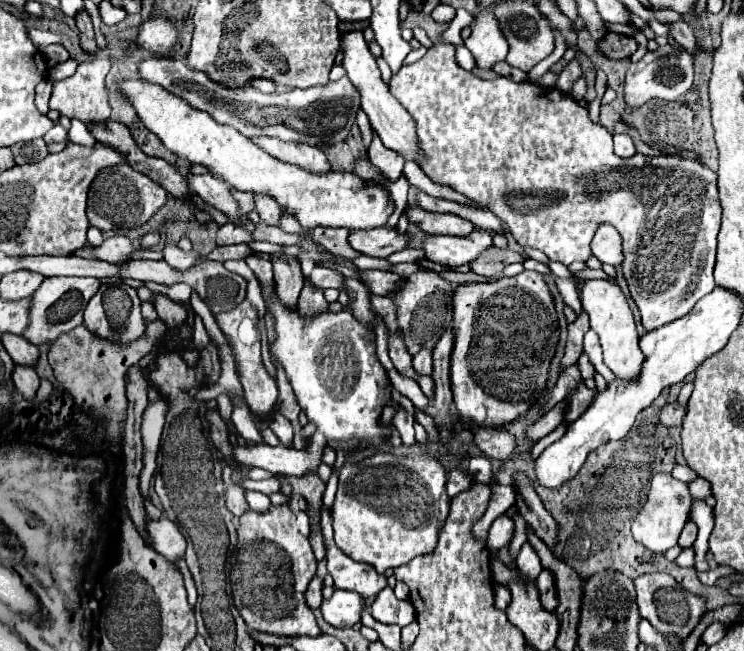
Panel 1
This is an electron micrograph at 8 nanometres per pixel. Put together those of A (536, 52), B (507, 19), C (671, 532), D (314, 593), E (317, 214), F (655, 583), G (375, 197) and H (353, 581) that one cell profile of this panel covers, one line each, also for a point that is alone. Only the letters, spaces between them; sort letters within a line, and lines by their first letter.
A B
C
D
E G
F
H

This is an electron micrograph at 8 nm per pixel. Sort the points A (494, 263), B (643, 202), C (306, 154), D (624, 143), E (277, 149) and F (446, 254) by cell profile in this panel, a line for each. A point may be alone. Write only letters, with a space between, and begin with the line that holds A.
A
B
C E
D
F

